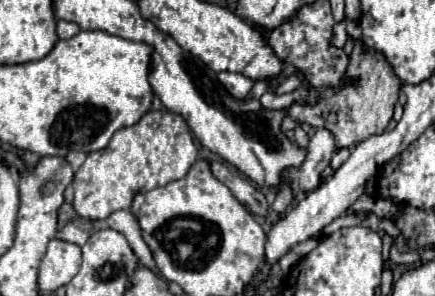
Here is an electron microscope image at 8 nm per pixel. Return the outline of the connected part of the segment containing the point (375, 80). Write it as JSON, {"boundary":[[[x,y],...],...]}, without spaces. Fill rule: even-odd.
{"boundary":[[[360,38],[354,40],[354,50],[350,54],[348,74],[358,80],[356,86],[344,86],[314,106],[292,104],[290,112],[288,112],[290,118],[296,122],[306,122],[310,126],[330,130],[336,138],[338,148],[354,146],[354,144],[366,140],[368,136],[384,132],[388,122],[392,120],[394,104],[398,102],[398,92],[402,86],[402,80],[394,74],[392,66],[384,58],[384,54],[368,48]]]}

